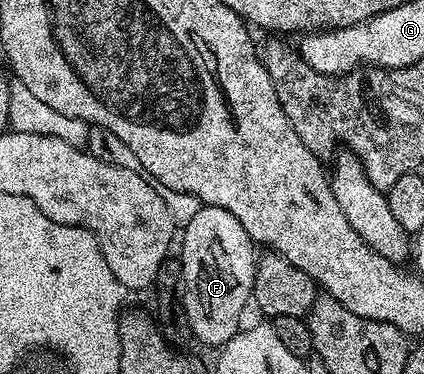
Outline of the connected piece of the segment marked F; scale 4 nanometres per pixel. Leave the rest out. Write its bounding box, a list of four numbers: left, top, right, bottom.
[178,205,258,349]

